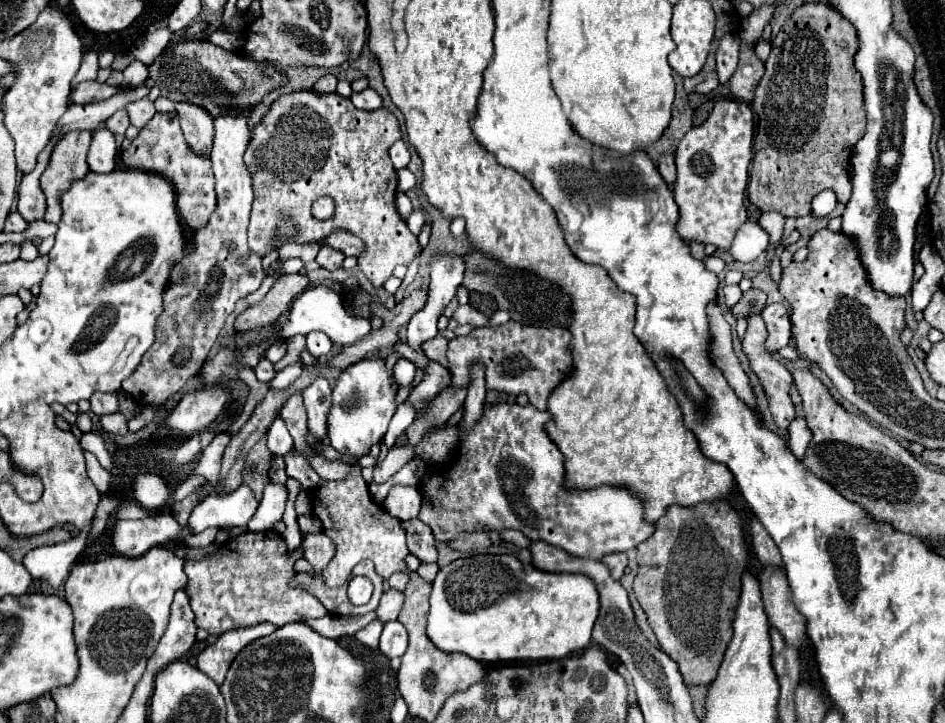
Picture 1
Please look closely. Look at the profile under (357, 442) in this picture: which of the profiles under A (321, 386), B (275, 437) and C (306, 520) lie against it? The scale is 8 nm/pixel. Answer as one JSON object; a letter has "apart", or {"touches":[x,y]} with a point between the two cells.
{"A":{"touches":[327,413]},"B":"apart","C":"apart"}

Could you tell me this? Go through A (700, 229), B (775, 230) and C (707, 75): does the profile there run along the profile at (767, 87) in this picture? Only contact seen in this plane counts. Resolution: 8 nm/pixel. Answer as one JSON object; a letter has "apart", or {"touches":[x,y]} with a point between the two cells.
{"A":{"touches":[752,149]},"B":{"touches":[774,211]},"C":"apart"}

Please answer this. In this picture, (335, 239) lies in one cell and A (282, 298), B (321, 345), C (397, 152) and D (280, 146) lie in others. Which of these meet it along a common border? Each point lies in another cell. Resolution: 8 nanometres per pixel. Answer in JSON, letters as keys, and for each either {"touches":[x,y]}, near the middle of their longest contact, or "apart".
{"A":"apart","B":"apart","C":"apart","D":{"touches":[349,232]}}

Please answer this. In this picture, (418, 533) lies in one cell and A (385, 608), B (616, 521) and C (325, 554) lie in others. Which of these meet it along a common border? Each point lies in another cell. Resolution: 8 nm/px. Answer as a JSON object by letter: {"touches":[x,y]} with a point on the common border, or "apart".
{"A":"apart","B":{"touches":[427,526]},"C":"apart"}

